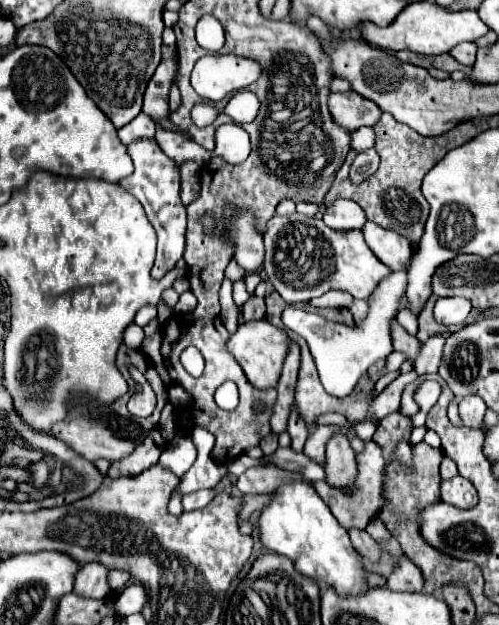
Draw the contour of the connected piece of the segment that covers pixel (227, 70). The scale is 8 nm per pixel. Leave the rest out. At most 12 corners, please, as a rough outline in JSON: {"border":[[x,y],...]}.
{"border":[[233,54],[196,62],[190,82],[220,101],[260,77],[258,61]]}

